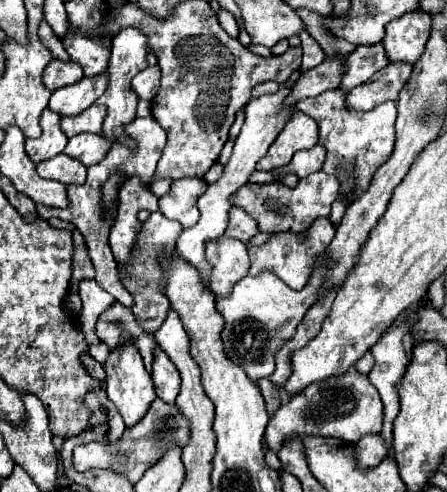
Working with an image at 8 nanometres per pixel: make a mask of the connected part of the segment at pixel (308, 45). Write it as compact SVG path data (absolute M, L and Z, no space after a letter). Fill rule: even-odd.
M305 29L301 31L299 37L303 51L301 70L305 71L312 69L325 59L325 54L319 44L315 44L317 42Z

